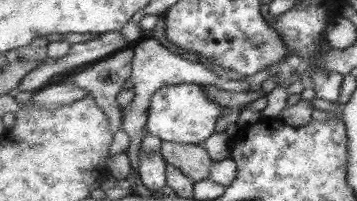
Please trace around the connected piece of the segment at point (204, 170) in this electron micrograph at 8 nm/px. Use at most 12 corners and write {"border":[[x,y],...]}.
{"border":[[162,141],[159,153],[193,184],[209,179],[201,145]]}

